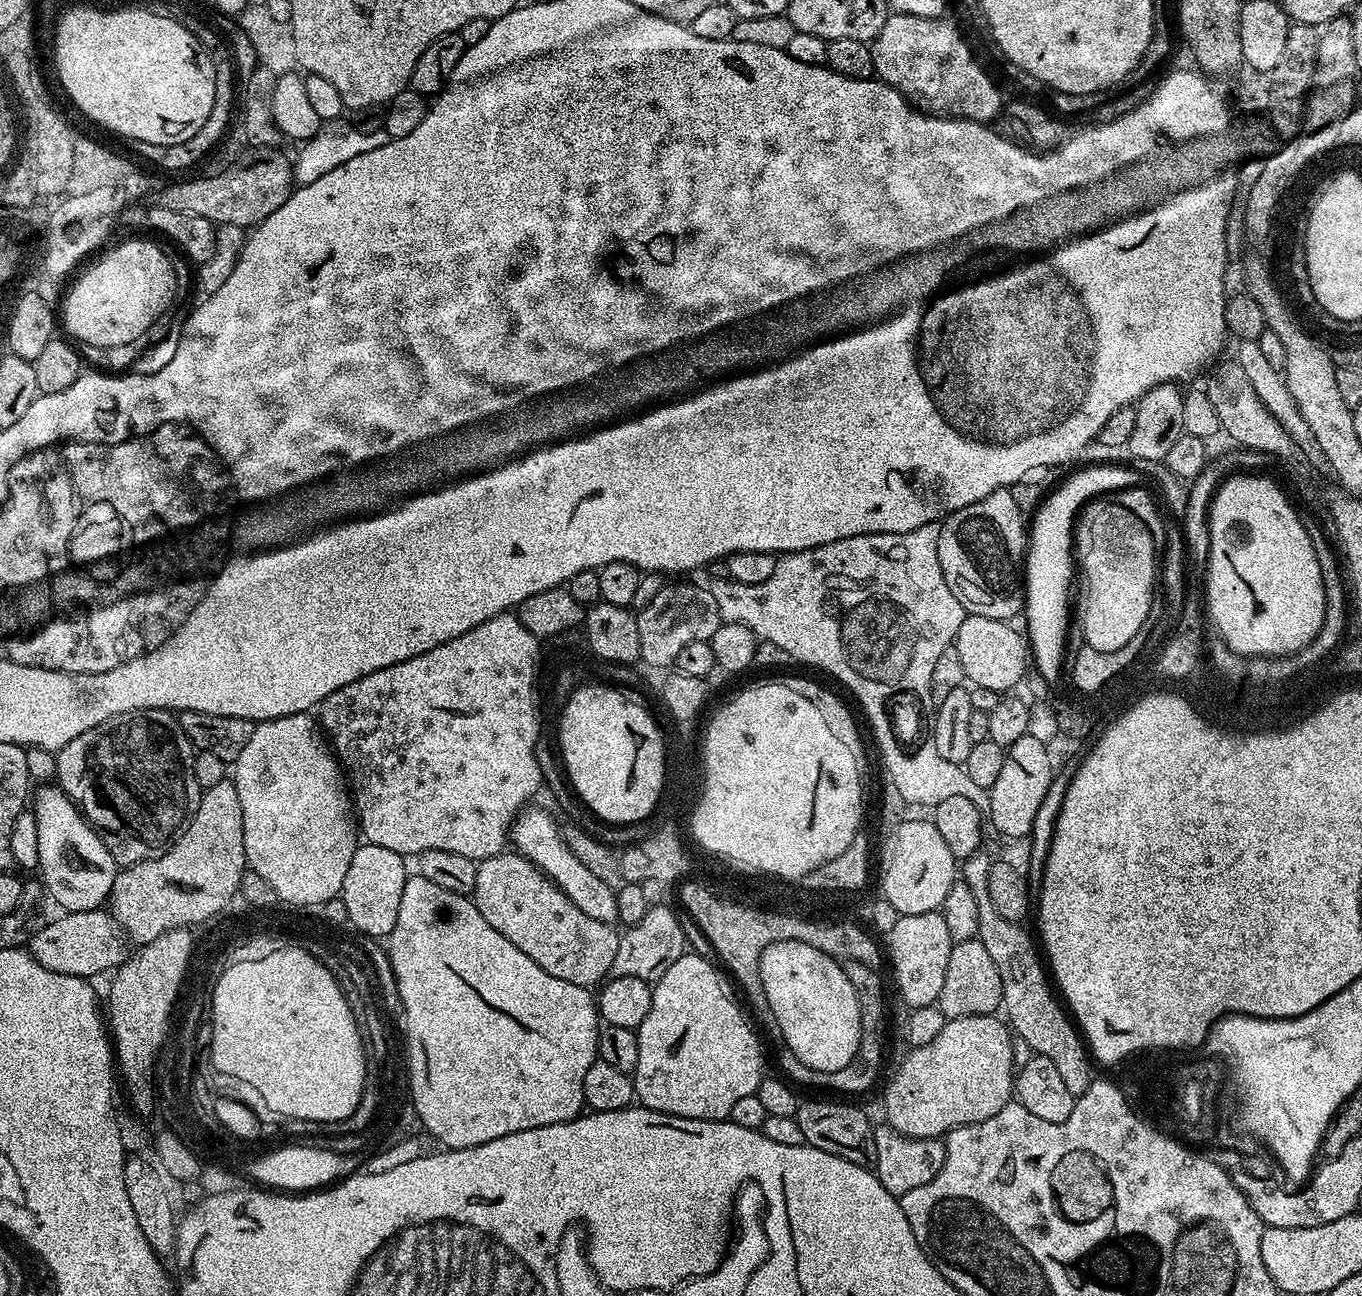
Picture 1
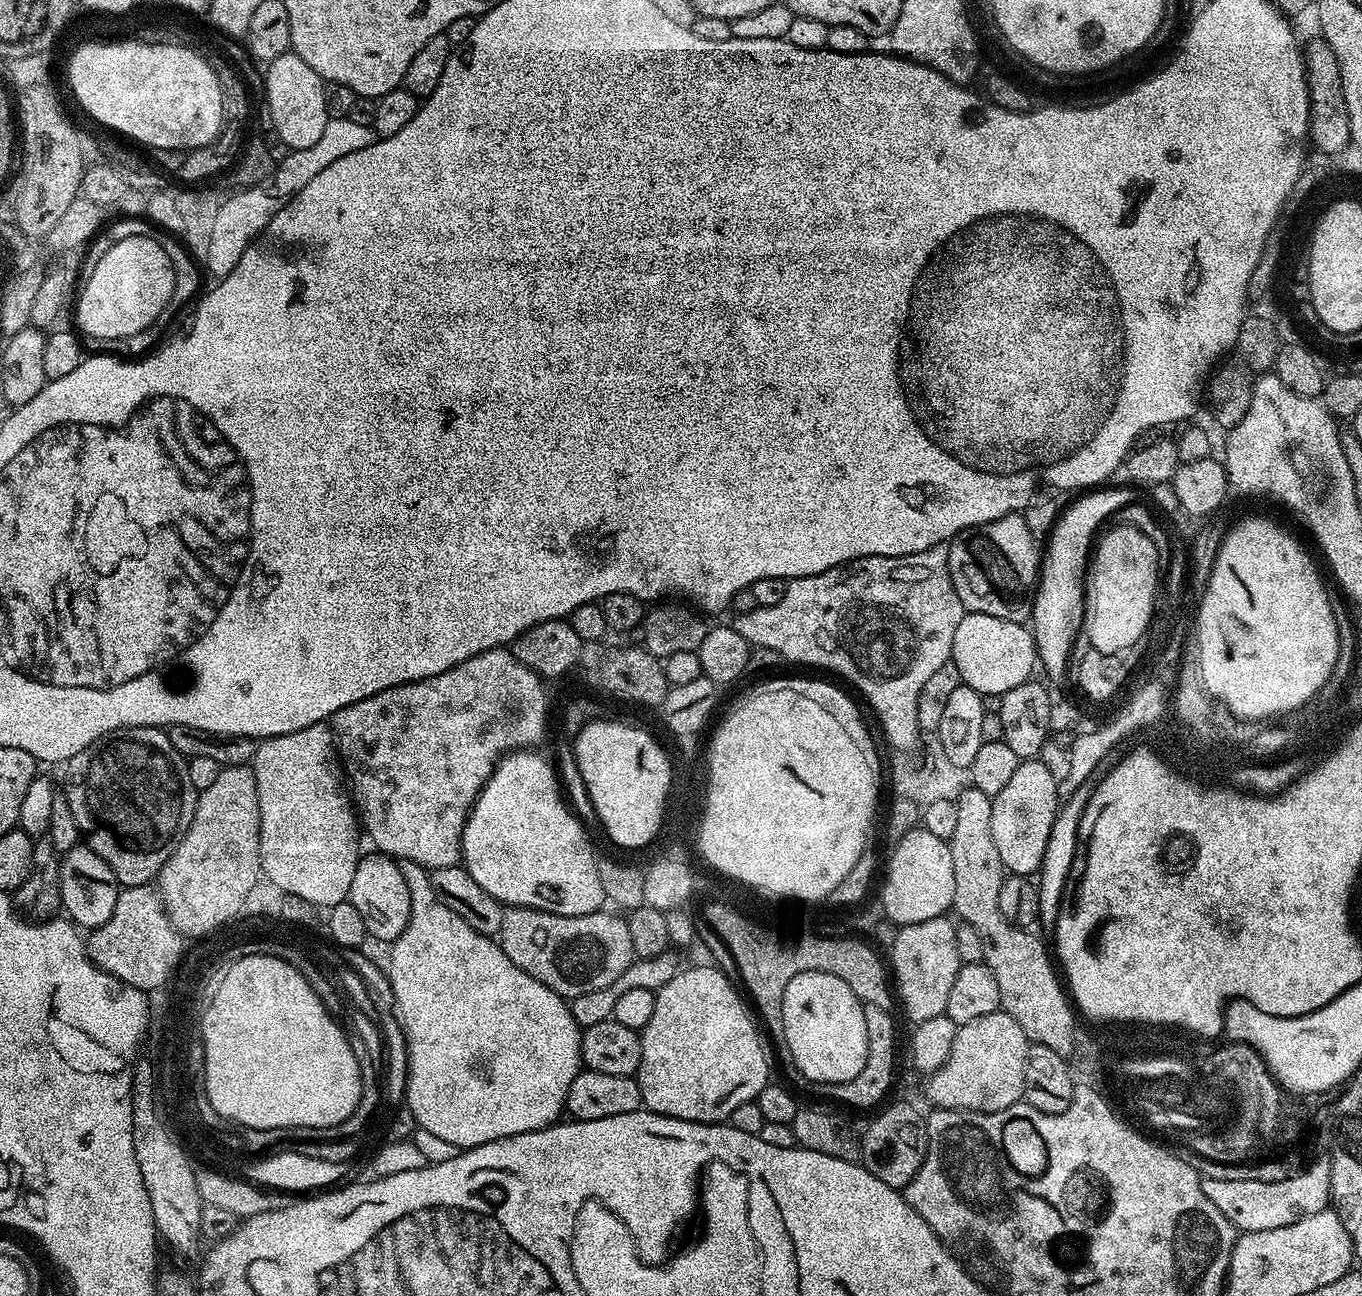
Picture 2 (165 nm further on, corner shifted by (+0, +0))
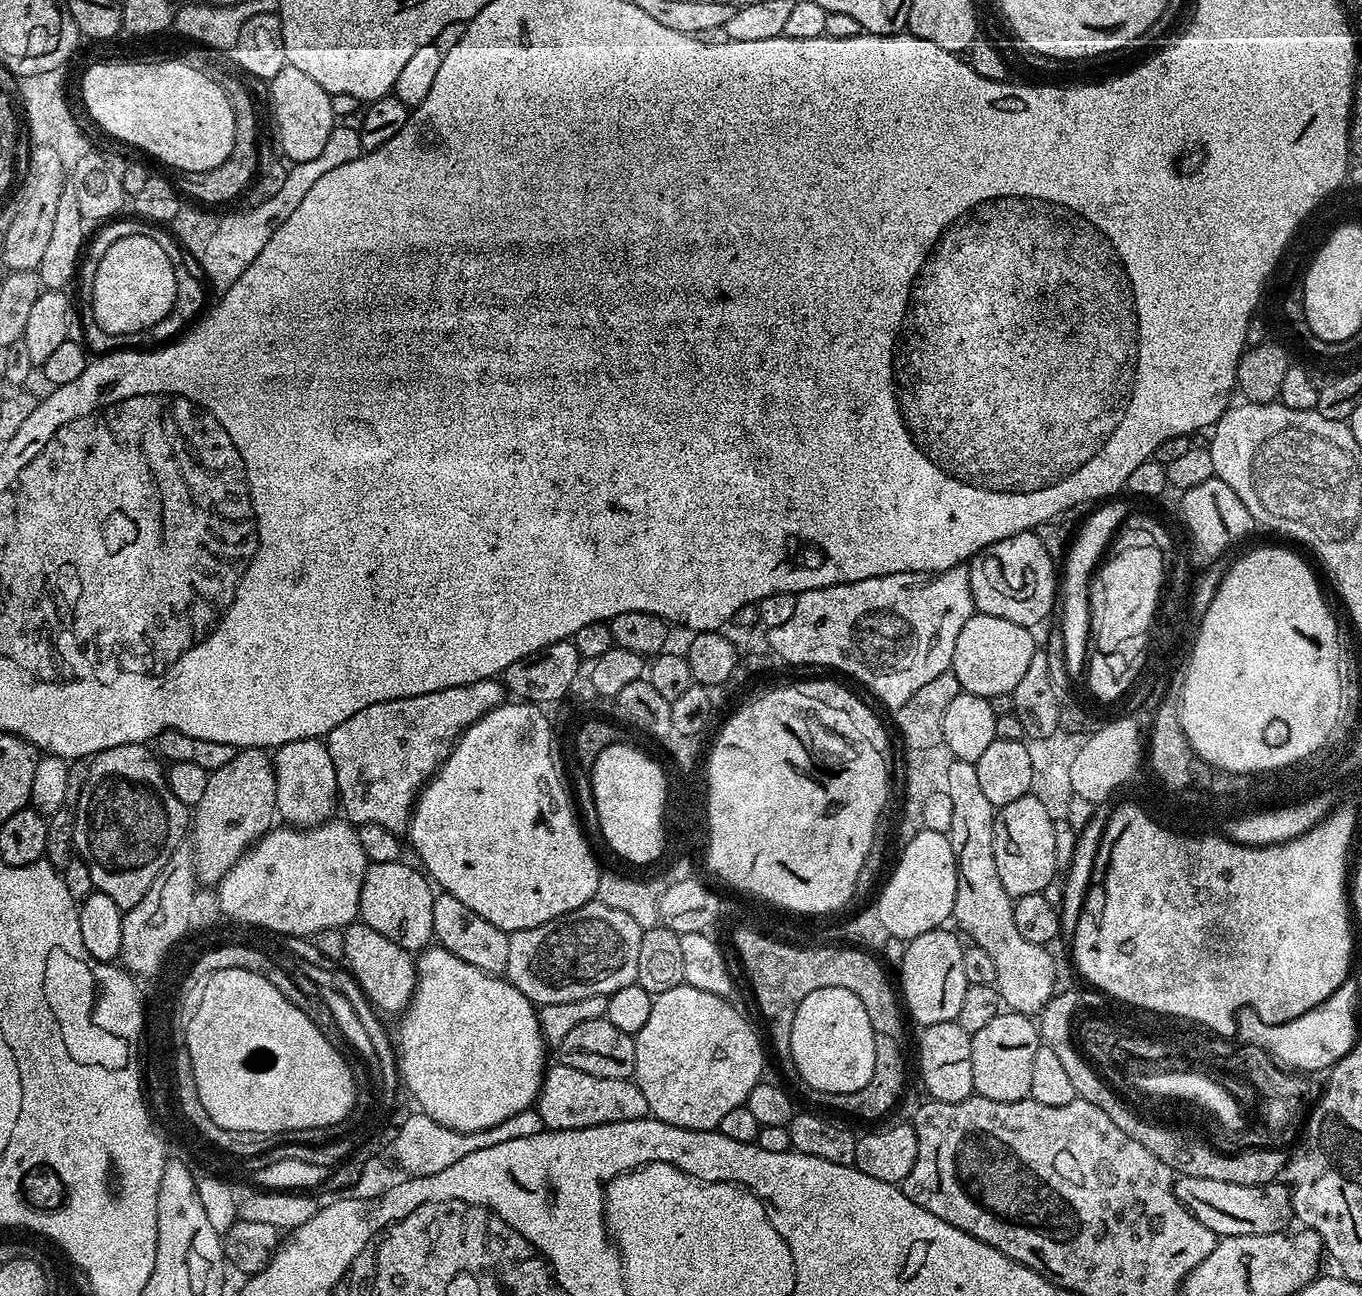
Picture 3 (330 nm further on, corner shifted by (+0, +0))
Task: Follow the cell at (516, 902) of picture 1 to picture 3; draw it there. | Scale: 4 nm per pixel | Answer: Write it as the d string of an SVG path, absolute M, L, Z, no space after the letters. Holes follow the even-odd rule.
M599 902L583 904L578 910L554 918L542 926L511 933L508 937L510 958L506 979L537 1006L578 1002L582 998L595 996L613 996L615 992L622 990L622 986L637 983L644 931L638 926L638 922L634 922L634 918L630 918L630 914L622 914L622 910L610 910L610 906Z

